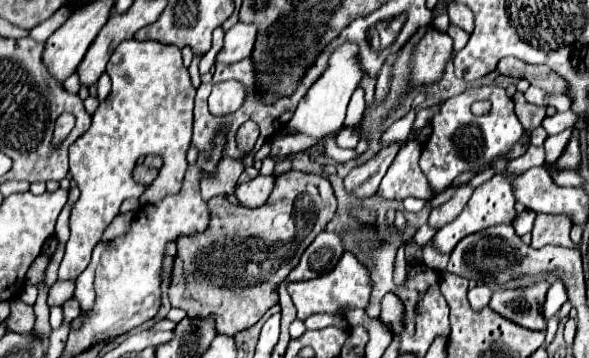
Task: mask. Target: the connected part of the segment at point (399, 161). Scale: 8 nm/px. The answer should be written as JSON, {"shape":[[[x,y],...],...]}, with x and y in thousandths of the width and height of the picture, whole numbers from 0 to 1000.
{"shape":[[[694,394],[674,427],[671,450],[657,472],[657,489],[650,494],[637,545],[657,561],[688,556],[688,550],[732,556],[739,539],[728,539],[728,511],[711,478],[711,461],[708,461],[711,427],[715,427],[715,405],[705,394]]]}

